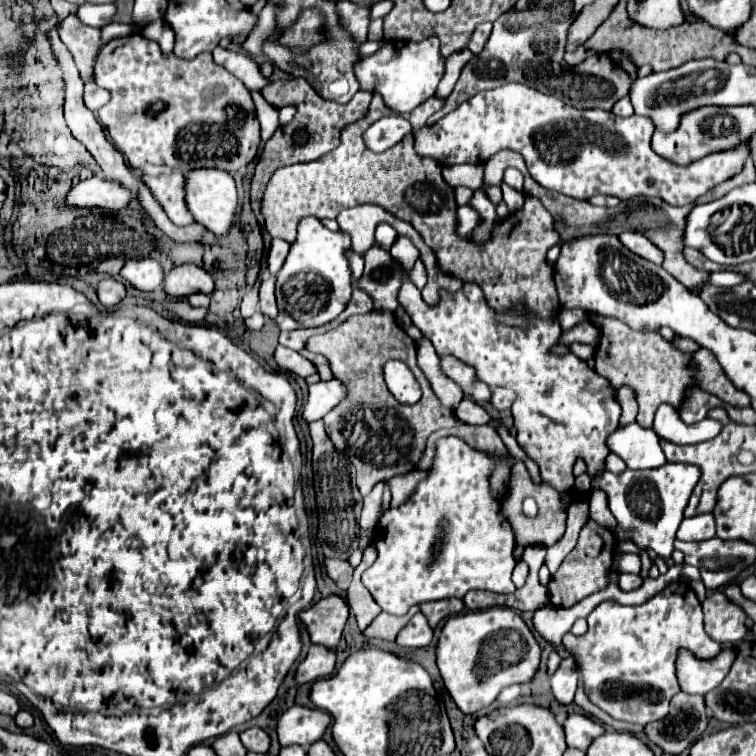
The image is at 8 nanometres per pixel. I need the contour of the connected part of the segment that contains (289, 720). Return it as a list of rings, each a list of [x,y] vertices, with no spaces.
[[[291,706],[287,712],[281,714],[277,724],[277,734],[281,746],[299,744],[309,748],[313,742],[321,740],[331,716],[319,708],[305,708],[305,706]]]

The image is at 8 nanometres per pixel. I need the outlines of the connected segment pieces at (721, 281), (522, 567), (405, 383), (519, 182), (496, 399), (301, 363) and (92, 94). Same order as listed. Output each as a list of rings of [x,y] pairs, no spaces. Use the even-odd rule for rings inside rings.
[[[731,270],[711,274],[711,282],[713,282],[715,286],[737,286],[737,284],[741,284],[741,282],[745,282],[745,280],[747,280],[745,274],[731,272]]]
[[[519,560],[517,566],[515,566],[515,570],[513,570],[513,584],[515,584],[517,588],[521,588],[521,586],[525,584],[525,580],[527,580],[527,574],[529,574],[527,564],[525,564],[523,560]]]
[[[389,360],[385,364],[385,382],[389,392],[401,404],[415,404],[422,396],[419,382],[415,380],[407,364],[400,360]]]
[[[507,168],[503,180],[505,180],[511,188],[515,188],[517,192],[523,190],[523,174],[521,174],[519,170],[515,170],[515,168]]]
[[[495,388],[495,390],[493,390],[493,400],[491,400],[491,404],[493,404],[497,410],[509,410],[513,402],[515,402],[515,392],[503,390],[503,388]]]
[[[277,346],[275,360],[277,360],[279,368],[283,368],[285,372],[291,372],[291,374],[297,374],[301,378],[307,378],[307,376],[311,376],[311,374],[317,372],[315,366],[307,358],[303,358],[299,352],[289,350],[285,346]]]
[[[87,82],[85,84],[85,106],[91,112],[97,112],[103,104],[109,102],[109,92],[99,88],[95,82]]]

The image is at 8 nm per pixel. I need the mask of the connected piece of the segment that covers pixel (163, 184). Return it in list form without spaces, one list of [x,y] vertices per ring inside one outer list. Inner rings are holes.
[[[175,170],[161,176],[143,176],[143,182],[151,188],[153,196],[159,200],[167,216],[177,226],[193,224],[193,216],[185,204],[185,174]]]

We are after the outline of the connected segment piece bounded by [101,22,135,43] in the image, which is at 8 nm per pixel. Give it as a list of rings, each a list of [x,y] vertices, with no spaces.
[[[119,22],[111,23],[101,29],[101,37],[108,43],[112,39],[121,38],[121,36],[127,36],[127,34],[133,34],[135,30],[131,30],[129,24],[119,24]]]

